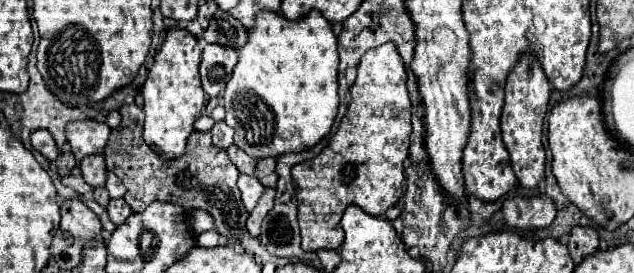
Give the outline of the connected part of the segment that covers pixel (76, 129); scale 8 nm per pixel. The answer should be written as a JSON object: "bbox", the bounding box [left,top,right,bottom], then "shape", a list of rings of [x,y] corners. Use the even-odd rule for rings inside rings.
{"bbox":[67,119,111,163],"shape":[[[93,119],[69,123],[67,125],[67,141],[71,143],[77,163],[81,163],[87,155],[103,153],[109,133],[111,133],[111,129],[107,123],[99,123]]]}

